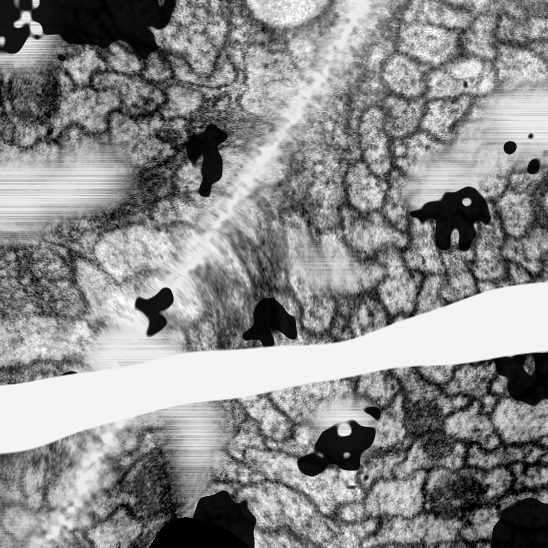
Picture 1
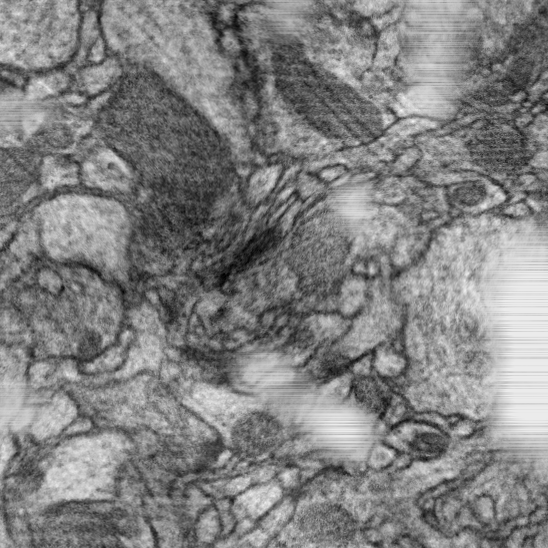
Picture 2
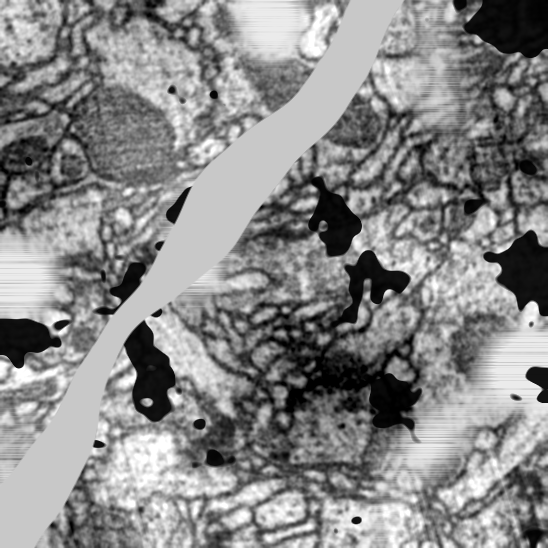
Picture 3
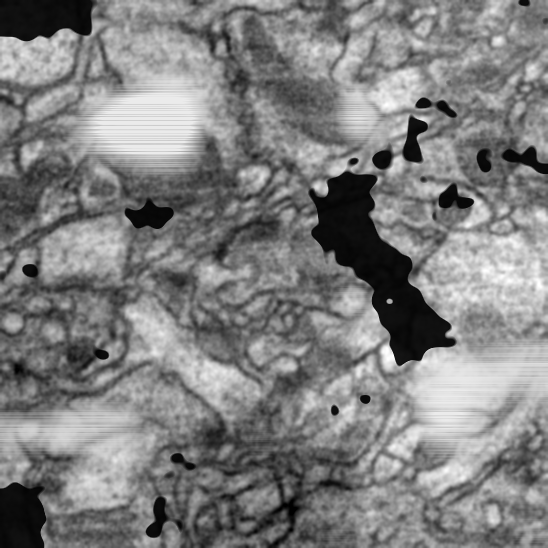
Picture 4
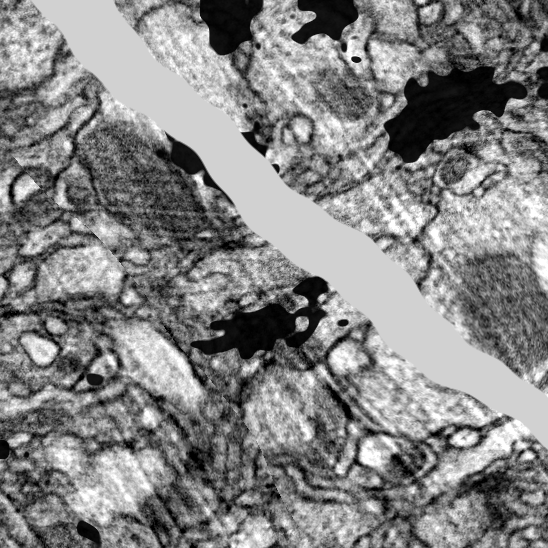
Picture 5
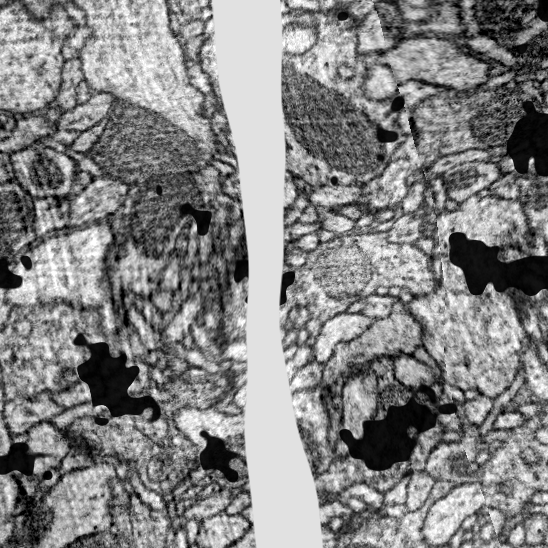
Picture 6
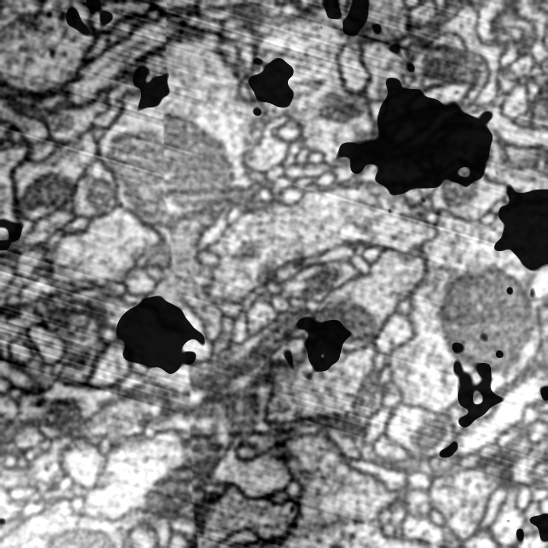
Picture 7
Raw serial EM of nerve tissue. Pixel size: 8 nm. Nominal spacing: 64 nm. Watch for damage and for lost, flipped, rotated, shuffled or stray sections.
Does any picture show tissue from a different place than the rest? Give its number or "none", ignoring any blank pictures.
1

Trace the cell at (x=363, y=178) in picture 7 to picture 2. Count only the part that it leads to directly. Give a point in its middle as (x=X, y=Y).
(x=440, y=178)

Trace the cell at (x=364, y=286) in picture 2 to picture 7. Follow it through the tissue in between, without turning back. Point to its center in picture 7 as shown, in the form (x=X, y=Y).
(x=314, y=282)

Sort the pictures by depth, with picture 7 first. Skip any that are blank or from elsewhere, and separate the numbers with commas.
7, 5, 3, 4, 2, 6

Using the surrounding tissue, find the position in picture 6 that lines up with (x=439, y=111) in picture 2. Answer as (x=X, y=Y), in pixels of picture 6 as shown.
(x=457, y=73)

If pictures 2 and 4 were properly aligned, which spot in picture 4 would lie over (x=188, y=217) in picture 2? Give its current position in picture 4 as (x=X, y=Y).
(x=174, y=203)

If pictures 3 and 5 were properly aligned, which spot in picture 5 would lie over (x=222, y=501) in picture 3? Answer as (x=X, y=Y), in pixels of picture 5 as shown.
(x=200, y=531)

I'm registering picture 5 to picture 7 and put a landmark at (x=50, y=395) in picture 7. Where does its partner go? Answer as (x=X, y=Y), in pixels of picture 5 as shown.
(x=40, y=395)

